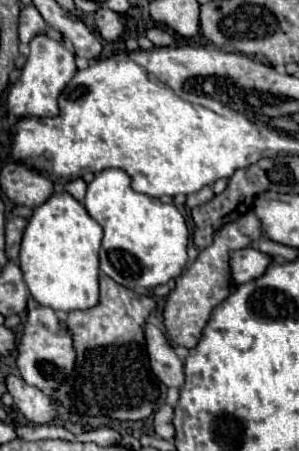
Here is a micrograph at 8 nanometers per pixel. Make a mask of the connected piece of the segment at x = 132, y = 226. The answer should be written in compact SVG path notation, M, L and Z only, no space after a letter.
M108 168L98 172L88 184L84 206L104 230L100 270L106 276L126 288L154 288L182 272L188 260L188 228L182 214L172 204L134 192L124 170Z

